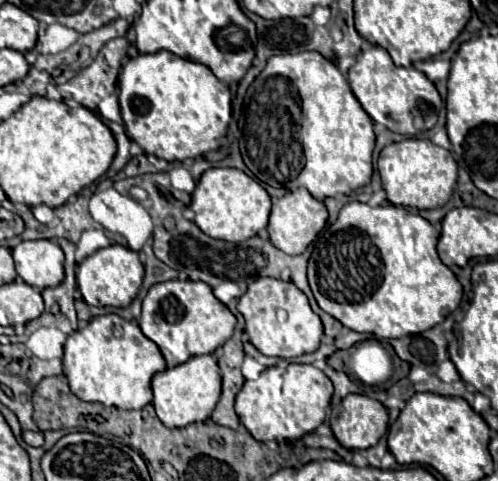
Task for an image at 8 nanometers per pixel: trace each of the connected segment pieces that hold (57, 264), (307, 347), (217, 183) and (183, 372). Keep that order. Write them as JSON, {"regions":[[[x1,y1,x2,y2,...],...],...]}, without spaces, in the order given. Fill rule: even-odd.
{"regions":[[[49,239,21,241,13,249,17,275,39,289,55,287,63,281,63,251]],[[261,277,253,281,245,295,237,303,237,311,245,317,245,331,249,341,269,357,291,359,303,353,317,351,323,335,323,323,317,313,309,307,309,301,301,289,297,289,291,281,281,281,273,277]],[[221,167,221,169,207,169,201,179,197,181,195,191,191,193,191,211,195,213,195,225,213,239,223,241,247,241,255,237,263,227,267,227,271,199,267,191,249,175,239,169]],[[211,355,191,357,187,363,165,369,153,377,153,407,157,411,157,417,171,429,205,421,215,409,219,395,221,395,221,375,217,361,213,361]]]}

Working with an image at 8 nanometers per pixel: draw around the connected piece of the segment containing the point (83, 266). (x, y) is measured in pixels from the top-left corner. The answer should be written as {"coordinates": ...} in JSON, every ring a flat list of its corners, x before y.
{"coordinates":[[113,243,105,249,95,251,87,259,83,259,77,265,75,275,77,275,77,287,89,305,93,305,93,307,99,307,99,305,127,307,135,299,135,295,139,293,139,287,143,283,143,273,145,273,145,269,139,259,139,253,129,247]]}

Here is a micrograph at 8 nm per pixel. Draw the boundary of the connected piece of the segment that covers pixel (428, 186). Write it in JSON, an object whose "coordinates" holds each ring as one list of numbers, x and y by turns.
{"coordinates":[[406,138,399,143,383,147,377,167,387,199,397,207,415,207,415,209,443,207,449,201,457,181,455,159,447,149,433,145,429,139]]}

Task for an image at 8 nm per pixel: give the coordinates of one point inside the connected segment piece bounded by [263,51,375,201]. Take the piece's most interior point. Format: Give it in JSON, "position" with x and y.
{"position":[337,135]}

